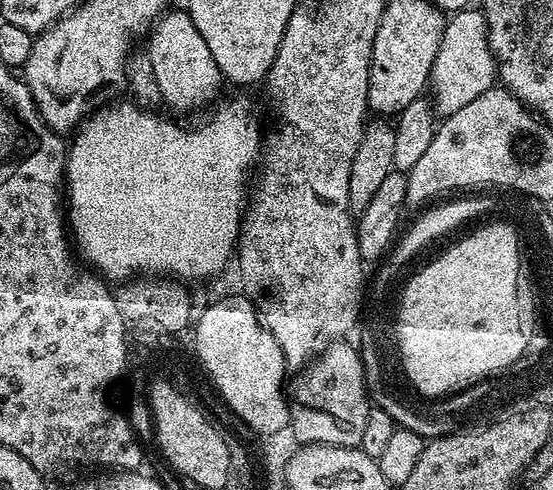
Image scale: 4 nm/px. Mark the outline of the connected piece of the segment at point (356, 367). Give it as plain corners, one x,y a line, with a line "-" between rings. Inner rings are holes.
347,339
335,341
324,353
312,357
296,372
299,374
295,377
293,401
306,410
323,411
334,421
341,417
347,423
361,427
365,425
365,419
369,419
373,402
368,396
360,350
354,344
351,346
349,342

